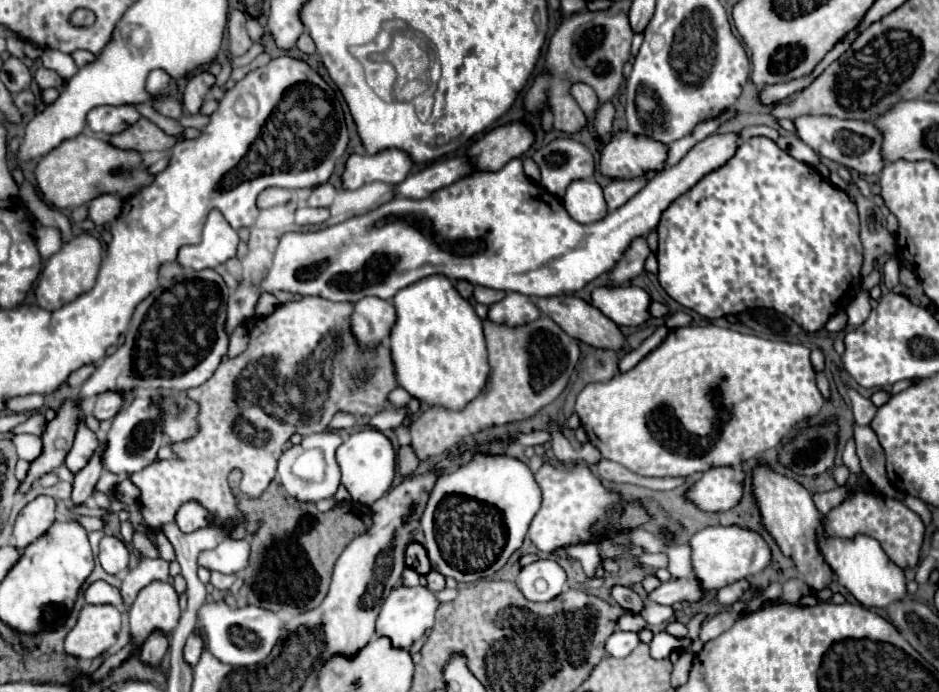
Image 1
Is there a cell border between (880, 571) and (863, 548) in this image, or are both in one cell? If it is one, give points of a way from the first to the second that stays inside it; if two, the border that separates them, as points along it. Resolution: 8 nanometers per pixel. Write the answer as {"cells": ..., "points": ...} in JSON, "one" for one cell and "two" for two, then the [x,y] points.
{"cells":"one","points":[[870,560]]}

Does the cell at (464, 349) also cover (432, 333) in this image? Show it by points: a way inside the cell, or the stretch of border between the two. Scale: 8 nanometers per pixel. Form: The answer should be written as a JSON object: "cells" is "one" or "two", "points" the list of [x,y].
{"cells":"one","points":[[450,332]]}

